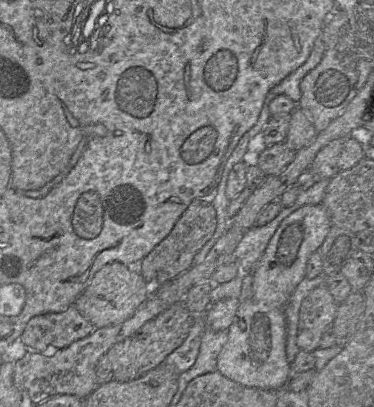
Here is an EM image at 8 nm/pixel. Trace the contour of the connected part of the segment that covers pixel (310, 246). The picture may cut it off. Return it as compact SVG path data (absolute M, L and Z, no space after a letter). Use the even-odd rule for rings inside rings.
M322 204L305 205L286 217L253 271L250 297L239 304L228 329L228 339L217 361L217 371L246 387L279 390L291 378L286 356L285 308L296 287L305 278L310 256L317 252L332 227Z

